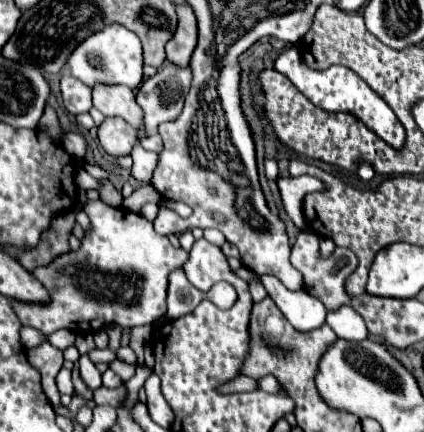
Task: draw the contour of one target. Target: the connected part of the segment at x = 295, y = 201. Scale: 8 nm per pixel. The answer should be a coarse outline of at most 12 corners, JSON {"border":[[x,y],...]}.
{"border":[[311,175],[277,177],[287,215],[305,229],[301,201],[323,183]]}

